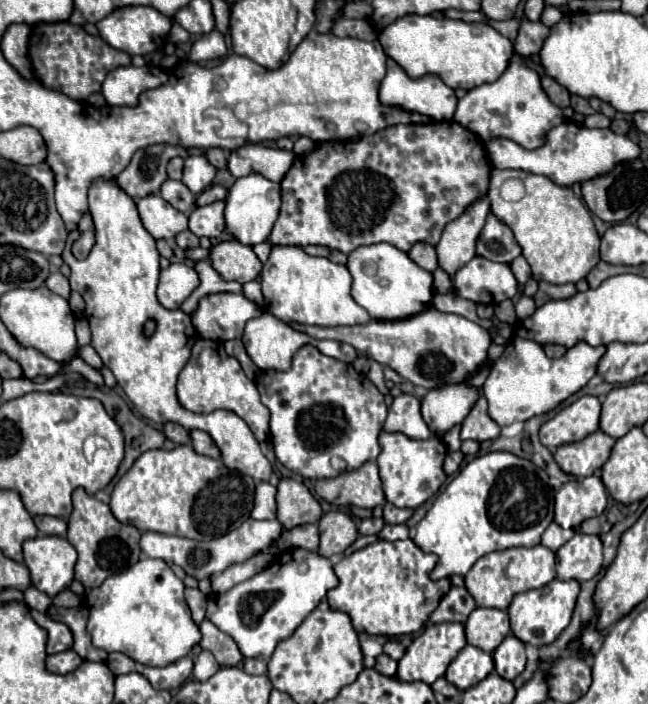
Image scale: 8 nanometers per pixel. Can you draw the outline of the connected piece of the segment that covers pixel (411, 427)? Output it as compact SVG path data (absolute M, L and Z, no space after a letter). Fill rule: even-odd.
M407 393L393 399L383 429L389 433L403 433L411 439L427 439L433 435L421 417L419 399Z

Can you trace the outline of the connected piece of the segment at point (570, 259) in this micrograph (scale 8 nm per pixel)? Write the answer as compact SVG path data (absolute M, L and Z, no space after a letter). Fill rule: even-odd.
M493 169L487 199L491 213L503 221L515 235L523 257L527 259L533 279L555 285L577 283L599 263L599 235L595 231L589 209L575 197L571 187L555 185L543 175L533 175L517 169ZM507 179L521 179L525 183L525 197L521 201L505 201L499 197L499 187Z

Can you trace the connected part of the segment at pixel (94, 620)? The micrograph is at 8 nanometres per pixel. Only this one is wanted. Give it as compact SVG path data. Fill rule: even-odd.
M143 557L131 569L107 577L83 597L83 605L89 609L87 631L93 645L107 653L125 653L149 667L165 667L189 655L191 647L201 641L201 633L191 619L184 591L183 581L163 559Z

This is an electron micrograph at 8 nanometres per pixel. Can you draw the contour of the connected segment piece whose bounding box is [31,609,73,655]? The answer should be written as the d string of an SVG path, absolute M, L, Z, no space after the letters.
M31 609L31 615L37 621L37 625L43 627L47 631L47 635L49 635L49 639L47 639L47 653L49 655L59 653L59 651L65 651L65 649L71 649L73 635L71 635L71 631L69 631L69 627L65 623L47 619L43 613L33 611L33 609Z

